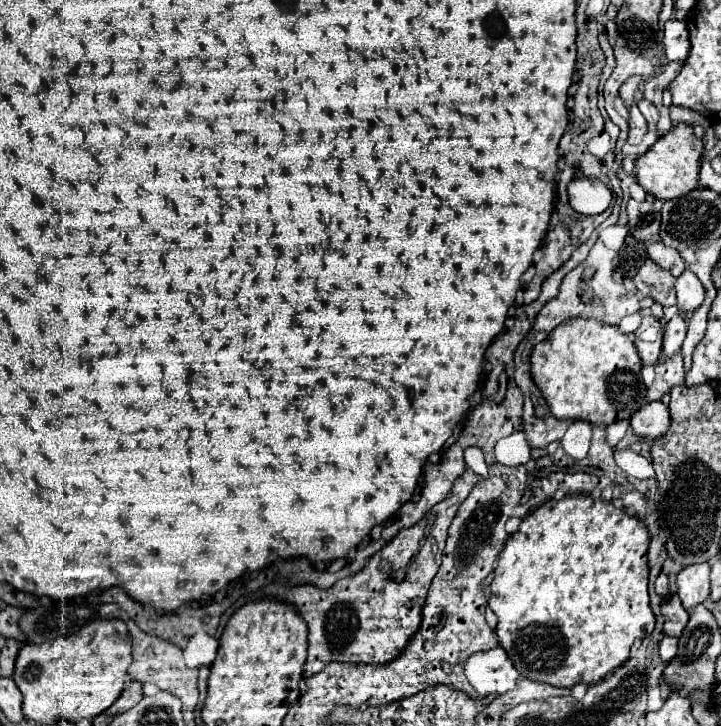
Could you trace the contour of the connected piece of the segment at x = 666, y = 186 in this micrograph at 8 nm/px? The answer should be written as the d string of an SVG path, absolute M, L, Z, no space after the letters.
M677 124L671 132L661 136L641 158L635 162L637 184L647 192L651 200L673 200L695 190L699 186L699 168L703 156L703 142L695 138L691 124Z

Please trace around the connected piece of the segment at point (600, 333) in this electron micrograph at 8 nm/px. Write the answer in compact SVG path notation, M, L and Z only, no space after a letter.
M567 320L559 324L547 340L535 346L531 354L531 378L543 394L551 414L555 414L559 420L585 420L593 426L609 426L617 420L631 418L643 406L647 390L639 370L641 362L635 354L633 340L627 334L621 334L617 326L609 326L599 320Z

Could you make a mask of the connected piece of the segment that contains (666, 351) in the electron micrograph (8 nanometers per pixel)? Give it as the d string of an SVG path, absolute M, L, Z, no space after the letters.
M675 314L667 326L665 326L665 336L663 336L663 352L661 352L661 358L667 360L667 358L673 358L681 346L683 346L683 340L685 340L685 334L687 334L687 326L683 322L683 316L681 314Z

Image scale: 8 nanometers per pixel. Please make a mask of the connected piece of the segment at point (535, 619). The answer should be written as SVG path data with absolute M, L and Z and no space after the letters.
M563 496L561 500L547 500L537 510L533 510L529 516L523 518L519 530L513 536L509 536L509 540L505 542L499 554L499 564L493 570L491 596L489 596L489 608L497 616L495 634L497 634L499 646L509 654L509 658L513 660L521 676L533 682L541 682L541 684L549 684L557 688L571 688L575 684L589 686L589 684L601 682L607 674L611 674L617 666L621 666L629 658L633 644L643 640L655 628L655 616L649 608L649 594L647 594L647 576L649 576L647 546L649 546L649 534L641 520L629 516L621 508L615 508L611 502L601 502L599 498L593 500L591 496Z

